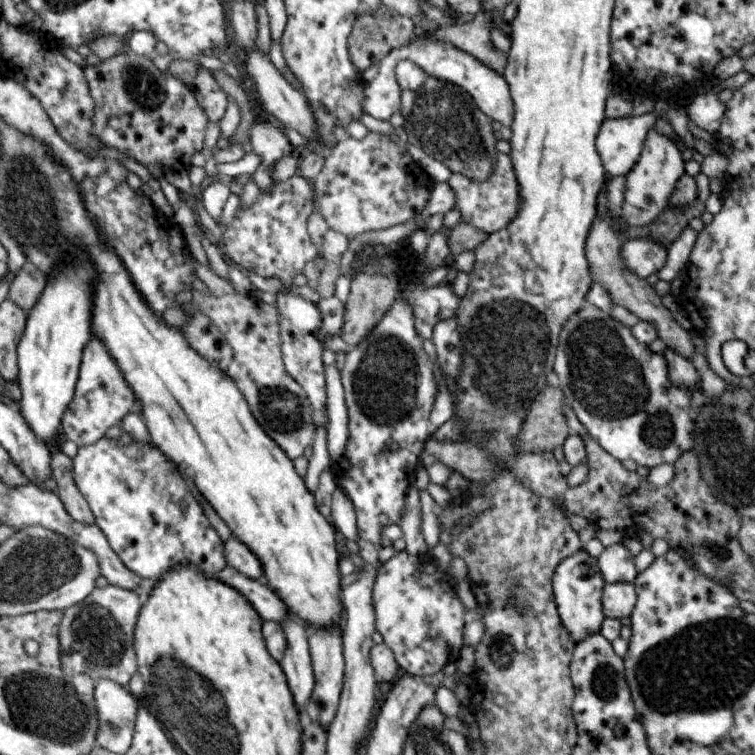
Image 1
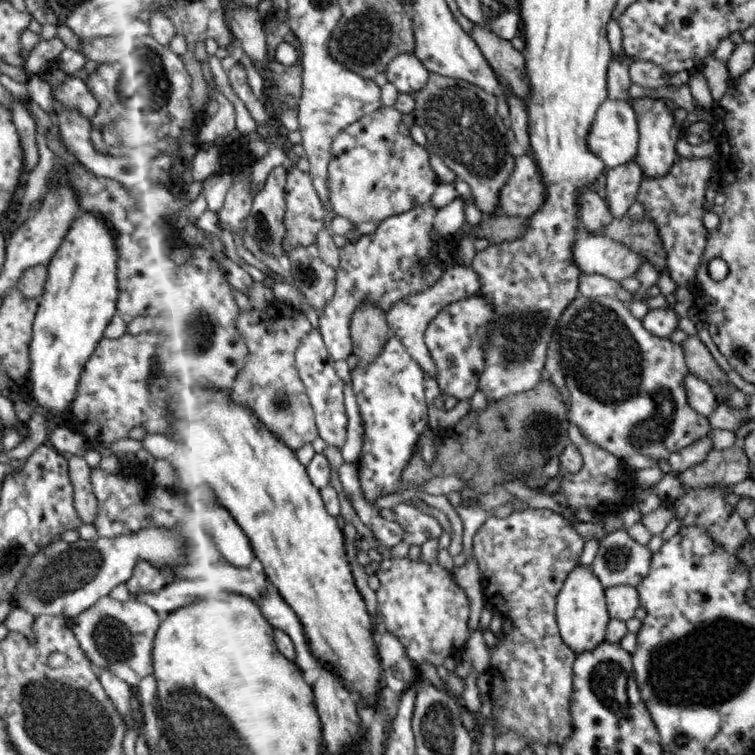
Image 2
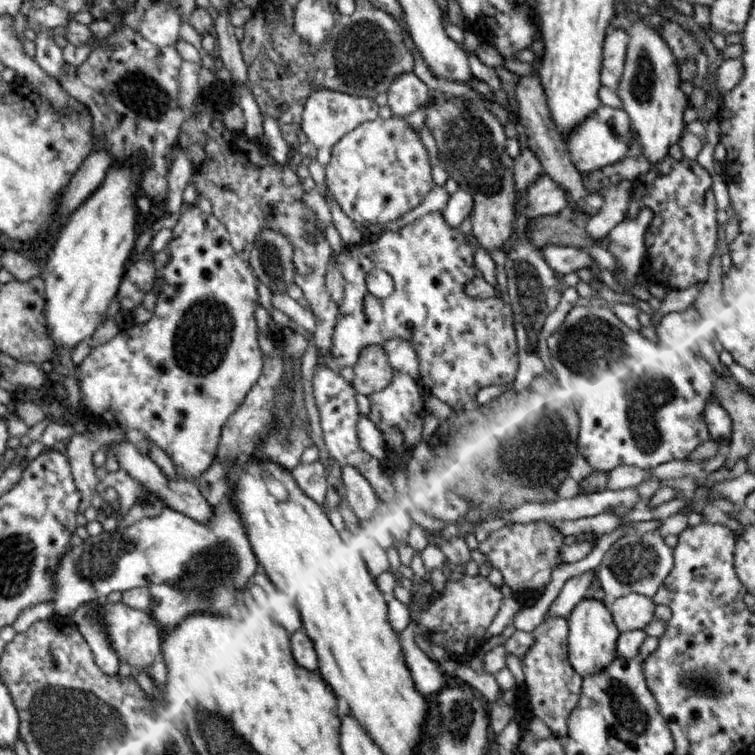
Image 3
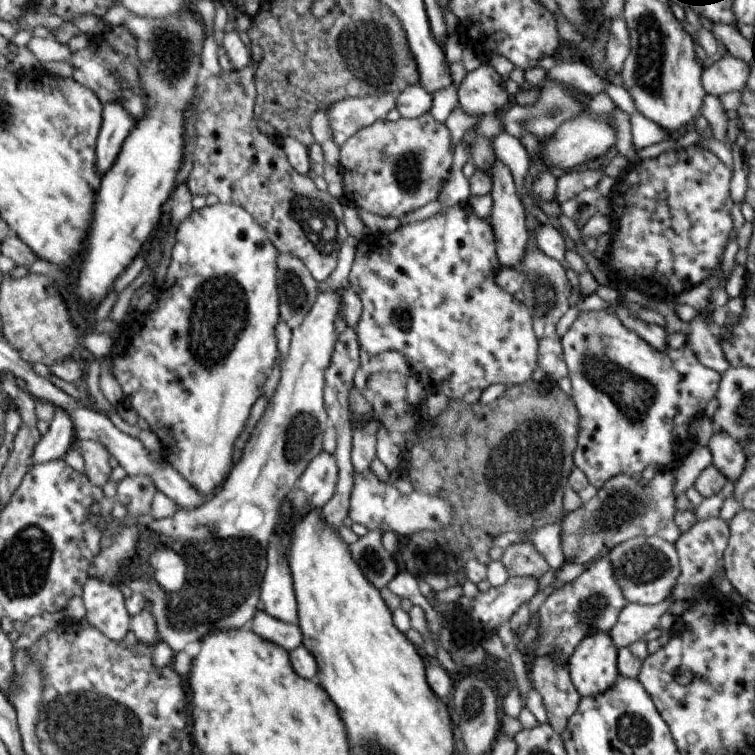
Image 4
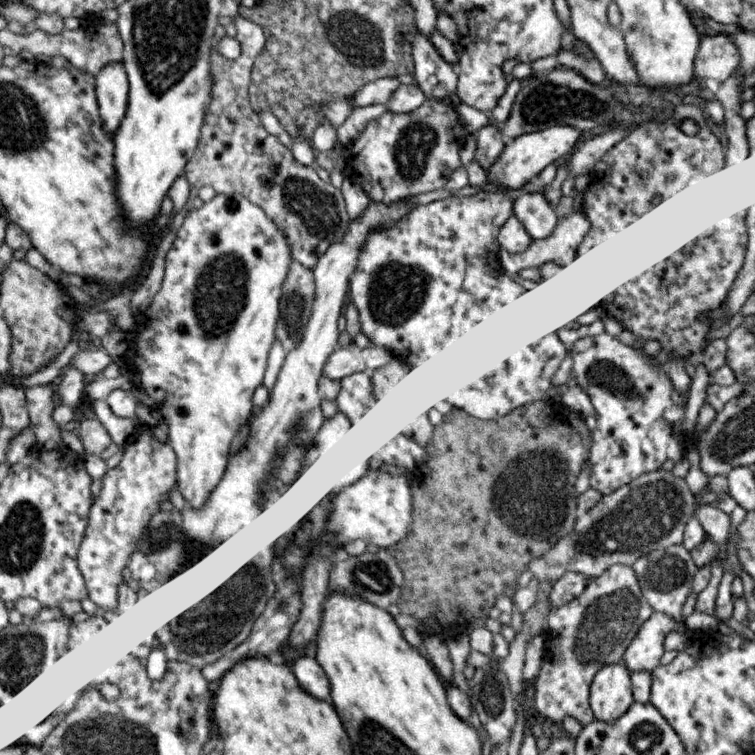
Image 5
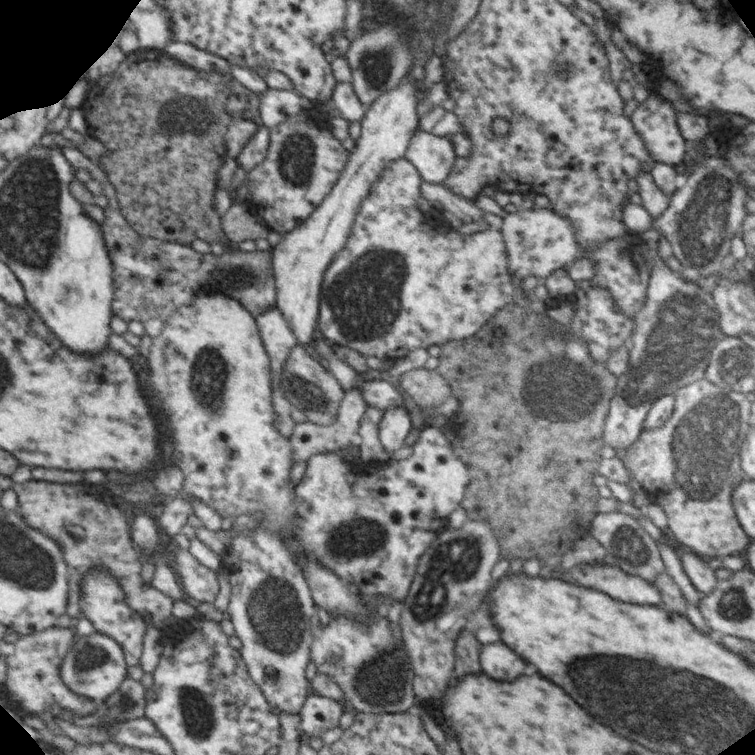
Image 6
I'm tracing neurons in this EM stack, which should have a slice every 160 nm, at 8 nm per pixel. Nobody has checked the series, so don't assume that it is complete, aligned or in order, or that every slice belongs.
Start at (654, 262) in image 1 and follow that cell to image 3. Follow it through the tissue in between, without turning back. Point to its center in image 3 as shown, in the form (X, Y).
(565, 260)

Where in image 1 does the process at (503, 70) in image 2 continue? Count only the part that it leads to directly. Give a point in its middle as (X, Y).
(475, 38)

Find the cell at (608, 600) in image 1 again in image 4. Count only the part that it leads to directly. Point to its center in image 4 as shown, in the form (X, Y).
(636, 622)

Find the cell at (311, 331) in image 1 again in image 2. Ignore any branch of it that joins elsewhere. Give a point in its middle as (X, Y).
(325, 387)

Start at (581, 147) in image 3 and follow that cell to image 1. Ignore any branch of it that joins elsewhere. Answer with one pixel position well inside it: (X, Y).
(620, 142)

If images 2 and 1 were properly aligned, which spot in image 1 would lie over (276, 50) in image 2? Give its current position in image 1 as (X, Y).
(277, 57)

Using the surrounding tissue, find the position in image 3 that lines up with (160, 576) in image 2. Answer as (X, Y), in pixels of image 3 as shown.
(154, 573)

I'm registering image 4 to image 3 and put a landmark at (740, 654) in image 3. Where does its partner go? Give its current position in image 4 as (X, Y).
(735, 658)

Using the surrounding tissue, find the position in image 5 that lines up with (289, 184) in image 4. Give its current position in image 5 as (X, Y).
(280, 171)

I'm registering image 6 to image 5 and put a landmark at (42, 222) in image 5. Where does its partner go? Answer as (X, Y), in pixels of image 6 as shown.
(18, 444)

